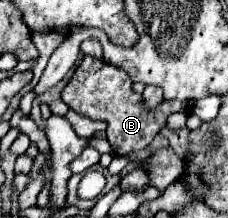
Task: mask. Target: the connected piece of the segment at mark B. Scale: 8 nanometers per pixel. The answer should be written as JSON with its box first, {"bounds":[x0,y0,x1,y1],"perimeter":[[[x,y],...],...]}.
{"bounds":[60,55,188,155],"perimeter":[[[88,55],[82,59],[78,69],[74,71],[68,85],[62,89],[60,99],[72,111],[76,111],[88,119],[106,121],[108,123],[106,137],[116,155],[132,155],[134,151],[144,149],[154,139],[154,135],[166,125],[166,117],[170,113],[188,111],[188,103],[168,103],[168,101],[162,101],[156,109],[146,109],[144,97],[140,93],[132,91],[132,81],[122,69],[118,69],[102,59],[92,59]]]}

